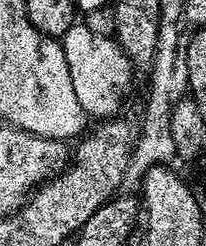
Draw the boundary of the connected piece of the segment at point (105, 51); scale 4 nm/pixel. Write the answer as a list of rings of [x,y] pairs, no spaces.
[[[75,23],[68,27],[68,31],[60,39],[64,59],[68,59],[68,75],[72,75],[72,91],[76,91],[76,99],[80,103],[82,112],[94,119],[110,119],[122,105],[122,100],[130,93],[130,76],[136,73],[135,66],[131,65],[128,55],[118,46],[114,37],[92,35],[84,23]]]

